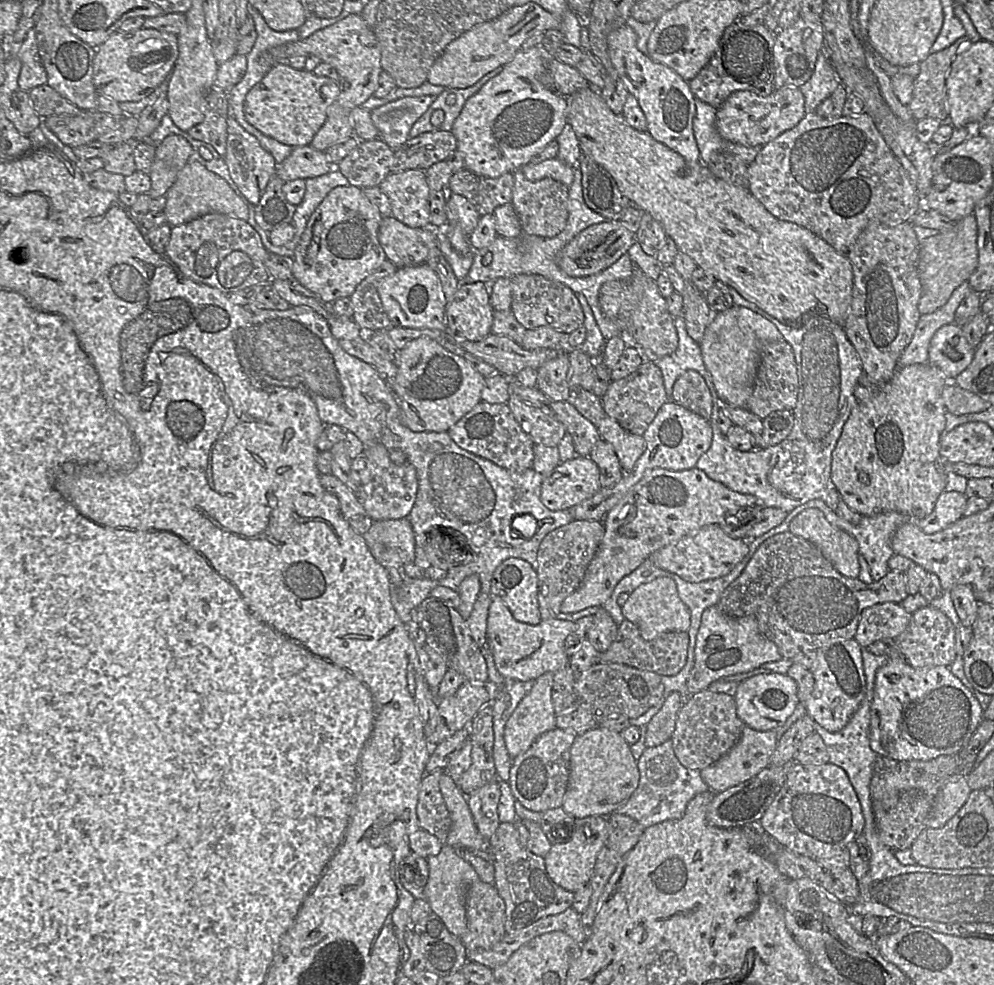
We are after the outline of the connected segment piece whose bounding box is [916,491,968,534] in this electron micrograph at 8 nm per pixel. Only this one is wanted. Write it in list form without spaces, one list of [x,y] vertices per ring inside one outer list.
[[[944,491],[939,495],[932,512],[916,523],[926,534],[942,531],[964,516],[967,500],[964,493]]]

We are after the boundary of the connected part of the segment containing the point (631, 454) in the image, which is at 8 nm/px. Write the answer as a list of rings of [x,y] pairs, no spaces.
[[[606,416],[597,427],[602,439],[609,442],[619,459],[622,470],[630,472],[646,449],[643,435],[632,434],[618,422]]]

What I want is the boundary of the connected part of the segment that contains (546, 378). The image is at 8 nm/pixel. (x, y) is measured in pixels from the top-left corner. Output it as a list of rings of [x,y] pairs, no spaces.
[[[563,350],[556,358],[547,361],[537,370],[536,387],[555,402],[568,402],[572,392],[567,381],[567,374],[570,367],[570,358],[567,351],[571,350]]]

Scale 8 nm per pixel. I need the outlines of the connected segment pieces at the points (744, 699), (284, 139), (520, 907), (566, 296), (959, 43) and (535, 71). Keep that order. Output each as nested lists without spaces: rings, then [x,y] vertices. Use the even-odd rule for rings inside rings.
[[[776,672],[756,674],[740,682],[736,694],[737,716],[748,727],[766,731],[782,726],[800,703],[796,681],[787,674]]]
[[[278,62],[246,95],[244,116],[248,123],[280,143],[300,147],[309,145],[327,119],[328,108],[341,93],[341,82],[320,77],[305,69]]]
[[[501,822],[488,841],[495,876],[494,885],[505,903],[505,935],[514,934],[532,923],[572,908],[574,892],[555,884],[548,876],[545,859],[531,853],[520,842],[513,823]]]
[[[518,274],[511,279],[511,311],[527,330],[550,327],[570,335],[580,328],[585,315],[575,292],[566,285],[547,279],[539,274]]]
[[[968,36],[961,37],[949,47],[933,52],[920,63],[920,73],[914,80],[913,98],[907,106],[915,120],[934,118],[948,122],[946,78],[957,56],[972,45]]]
[[[540,46],[519,50],[502,67],[498,75],[467,99],[451,130],[457,140],[457,150],[463,156],[466,169],[486,178],[497,178],[506,173],[513,173],[526,165],[535,153],[555,141],[562,132],[567,124],[567,99],[552,87],[552,79],[546,71],[548,58],[555,57],[547,57]]]

